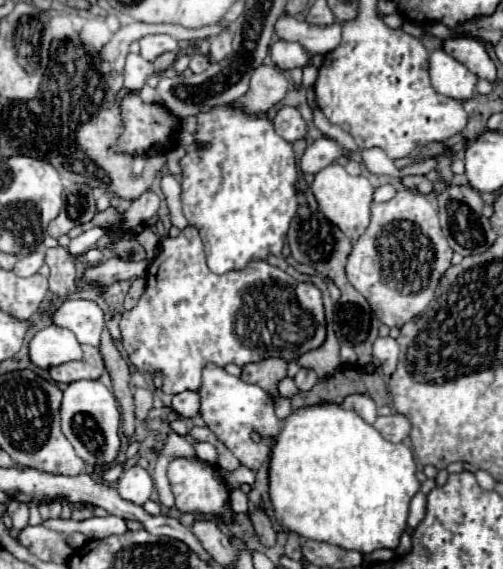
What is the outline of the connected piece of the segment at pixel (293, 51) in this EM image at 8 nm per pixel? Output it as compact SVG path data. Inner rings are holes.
M277 40L271 44L271 60L279 70L293 70L293 68L303 68L307 64L307 54L305 48L299 42L283 42Z

